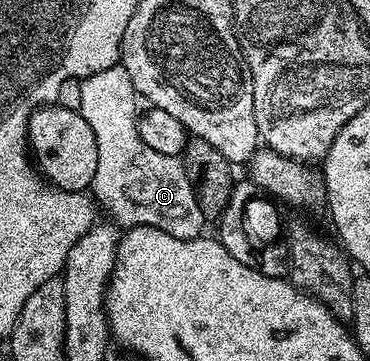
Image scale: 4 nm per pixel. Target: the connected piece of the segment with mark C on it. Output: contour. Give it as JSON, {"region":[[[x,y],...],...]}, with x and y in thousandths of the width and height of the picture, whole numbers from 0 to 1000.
{"region":[[[295,183],[222,230],[211,310],[241,338],[251,382],[262,382],[262,482],[251,482],[243,515],[254,551],[276,573],[281,565],[335,634],[422,632],[468,648],[468,659],[541,662],[554,601],[527,543],[524,507],[500,482],[486,435],[424,427],[424,416],[381,393],[378,302],[365,299],[370,258],[341,194]]]}

